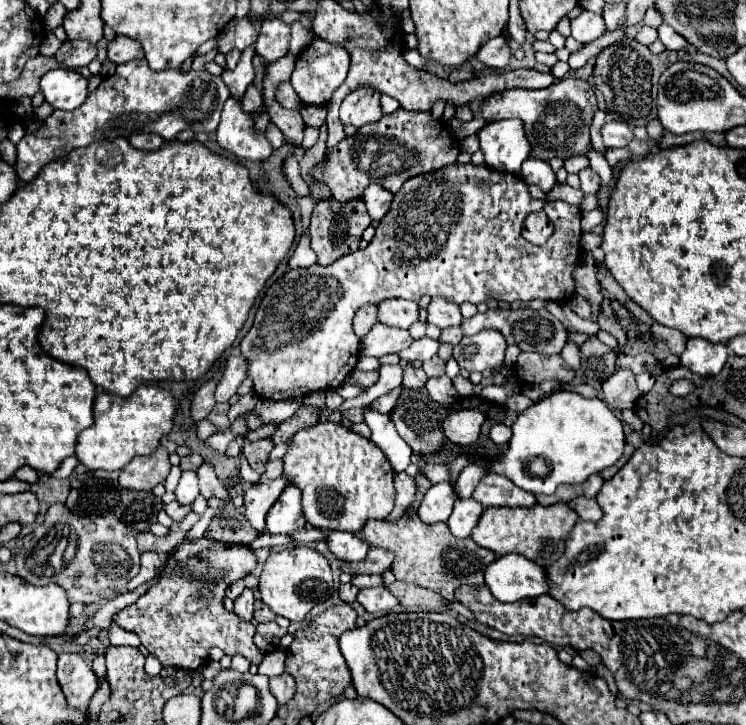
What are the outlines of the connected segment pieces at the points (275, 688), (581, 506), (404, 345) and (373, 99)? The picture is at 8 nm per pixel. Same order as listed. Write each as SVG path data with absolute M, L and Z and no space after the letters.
M282 673L278 677L272 677L270 679L270 691L272 695L278 699L280 705L288 703L296 691L296 685L294 685L294 677L288 675L288 673Z
M576 497L568 503L582 521L592 521L592 523L598 523L602 519L602 509L600 505L596 503L596 499L588 499L588 497Z
M374 325L370 333L362 341L362 353L368 357L382 357L388 353L400 353L412 345L412 337L408 331L388 325Z
M368 85L348 93L340 105L342 125L366 125L378 121L380 117L380 93Z

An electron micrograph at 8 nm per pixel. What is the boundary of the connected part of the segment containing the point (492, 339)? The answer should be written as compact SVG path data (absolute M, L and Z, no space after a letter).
M486 329L472 337L462 337L462 341L454 347L454 359L462 369L484 371L484 369L500 369L504 363L506 341L500 331Z

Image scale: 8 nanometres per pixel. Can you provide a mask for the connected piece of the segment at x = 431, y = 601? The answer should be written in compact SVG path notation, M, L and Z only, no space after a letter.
M394 581L390 587L390 593L396 595L400 605L404 607L416 607L416 609L426 609L426 611L438 611L440 607L446 607L446 599L440 597L434 591L428 591L420 585L404 583L404 581Z

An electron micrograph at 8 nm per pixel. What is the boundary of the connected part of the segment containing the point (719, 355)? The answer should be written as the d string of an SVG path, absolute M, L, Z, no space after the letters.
M700 337L688 339L686 351L680 357L680 363L688 367L696 375L716 375L724 367L728 359L728 351L724 343L710 343Z

